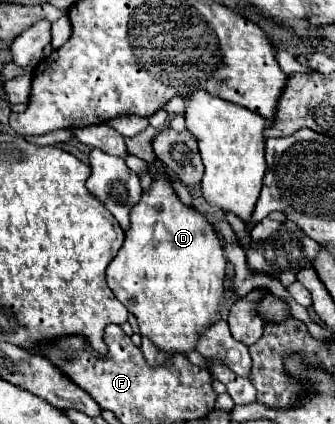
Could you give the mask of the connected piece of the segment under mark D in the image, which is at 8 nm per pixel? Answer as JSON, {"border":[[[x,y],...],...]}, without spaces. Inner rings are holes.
{"border":[[[163,175],[155,177],[151,187],[141,193],[139,203],[133,205],[129,215],[131,225],[125,231],[123,247],[107,267],[107,285],[127,307],[127,311],[137,317],[143,337],[149,337],[163,351],[187,353],[189,349],[195,349],[223,299],[225,251],[221,239],[209,219],[201,211],[185,205],[177,197],[171,179]]]}

